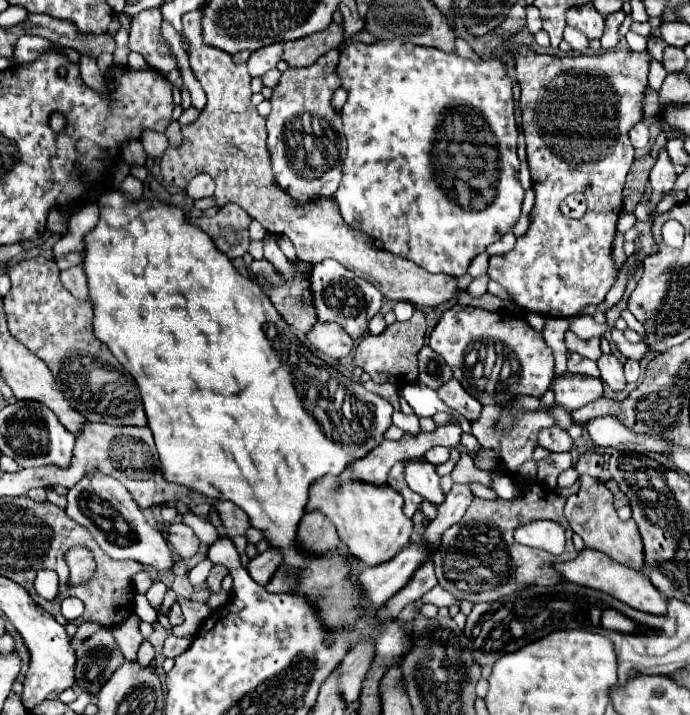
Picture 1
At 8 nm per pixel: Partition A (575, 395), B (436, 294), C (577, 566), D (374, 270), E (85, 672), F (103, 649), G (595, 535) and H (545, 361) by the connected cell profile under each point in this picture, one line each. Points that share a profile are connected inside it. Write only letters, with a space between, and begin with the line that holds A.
A
B D
C
E F
G
H

